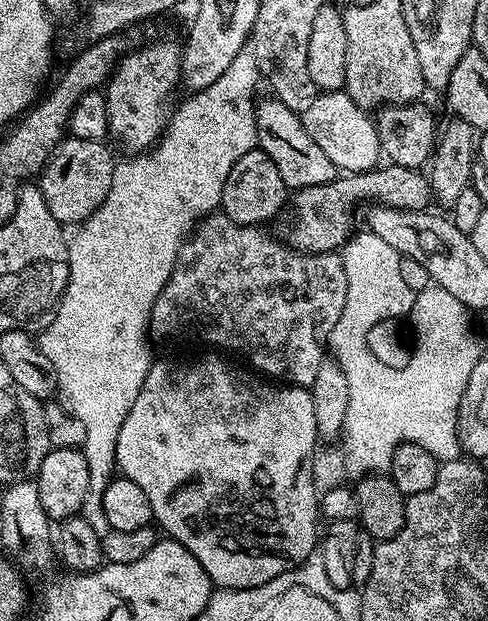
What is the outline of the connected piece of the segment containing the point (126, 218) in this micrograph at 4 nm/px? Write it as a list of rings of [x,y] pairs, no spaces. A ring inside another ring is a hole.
[[[250,47],[243,48],[237,55],[237,59],[233,59],[233,63],[229,63],[229,68],[225,71],[225,75],[221,75],[221,79],[217,79],[210,87],[202,89],[200,93],[191,93],[188,96],[188,101],[180,109],[178,106],[174,110],[174,113],[170,116],[167,128],[163,130],[163,136],[159,138],[154,147],[148,149],[142,155],[128,156],[126,159],[123,159],[127,161],[120,160],[116,164],[113,171],[113,187],[109,191],[105,203],[101,203],[99,210],[88,221],[82,222],[72,232],[76,232],[75,234],[70,234],[67,242],[67,266],[69,267],[67,286],[63,292],[62,299],[59,300],[57,311],[53,315],[53,323],[49,323],[49,327],[45,327],[43,332],[38,334],[37,344],[40,351],[45,355],[45,359],[49,359],[49,363],[53,363],[55,383],[61,397],[63,393],[64,398],[62,397],[62,400],[65,402],[66,408],[70,409],[77,419],[81,419],[81,423],[85,427],[85,443],[81,448],[85,455],[85,463],[89,463],[89,491],[87,492],[87,498],[83,504],[81,515],[89,523],[89,527],[93,527],[93,531],[97,531],[101,535],[108,533],[111,529],[109,527],[109,519],[105,519],[105,511],[103,510],[103,492],[105,491],[105,487],[109,487],[112,477],[116,476],[117,473],[117,466],[115,464],[117,435],[121,435],[121,423],[125,423],[125,415],[129,415],[129,407],[133,407],[133,399],[137,399],[137,391],[141,391],[141,383],[145,383],[145,375],[149,375],[153,364],[151,345],[147,342],[151,323],[151,308],[157,299],[157,295],[165,287],[165,283],[175,266],[179,248],[183,246],[191,230],[207,214],[214,213],[220,208],[219,200],[223,194],[225,179],[229,179],[229,171],[233,171],[233,163],[237,163],[237,159],[241,159],[241,155],[253,151],[259,144],[259,140],[257,139],[257,123],[255,122],[255,107],[257,104],[255,88],[258,87],[259,81],[261,85],[259,63],[255,60]]]

